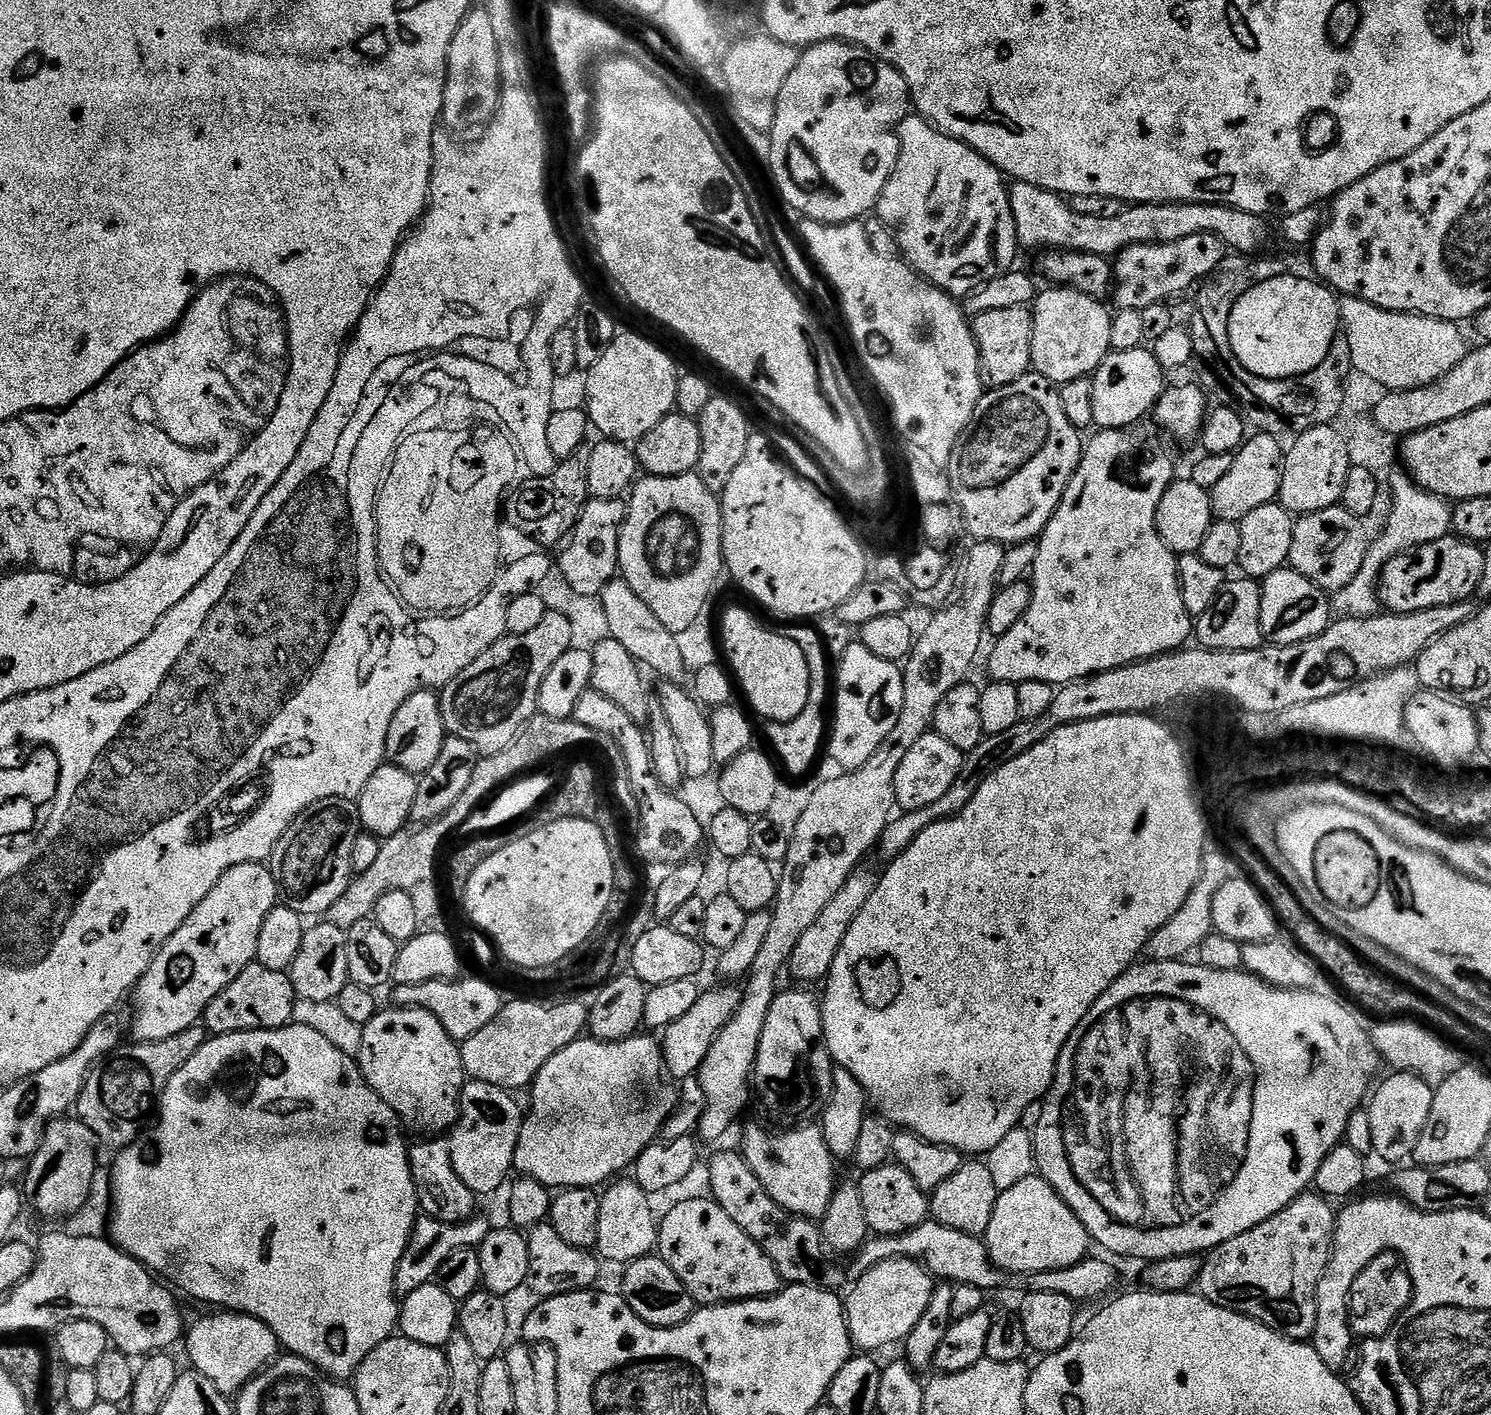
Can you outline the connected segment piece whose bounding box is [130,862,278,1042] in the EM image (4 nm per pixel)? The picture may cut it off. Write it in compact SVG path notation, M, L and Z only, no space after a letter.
M267 863L243 864L234 866L218 878L214 890L198 902L198 906L182 922L182 926L167 942L160 947L160 952L153 958L152 965L146 970L144 977L134 989L136 996L136 1017L130 1020L130 1032L137 1041L158 1042L166 1038L174 1038L174 1034L182 1034L182 1030L195 1028L201 1023L206 1006L246 970L256 959L258 950L258 934L262 934L262 922L266 922L266 914L277 907L278 889L272 877L271 867Z

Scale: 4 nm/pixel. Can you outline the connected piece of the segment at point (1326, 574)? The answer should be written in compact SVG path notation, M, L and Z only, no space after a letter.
M1342 506L1312 512L1296 520L1294 542L1290 542L1288 564L1295 572L1302 574L1310 582L1335 594L1354 582L1354 574L1362 570L1362 562L1368 553L1370 535L1364 529L1365 521L1350 514Z

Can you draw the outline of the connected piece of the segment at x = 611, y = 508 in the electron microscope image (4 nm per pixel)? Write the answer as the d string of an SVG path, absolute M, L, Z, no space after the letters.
M589 499L581 510L572 529L563 545L564 553L558 556L558 566L565 575L565 582L574 590L575 594L582 596L599 597L611 580L617 579L620 559L618 546L620 545L620 531L628 513L628 505L623 499L593 500Z

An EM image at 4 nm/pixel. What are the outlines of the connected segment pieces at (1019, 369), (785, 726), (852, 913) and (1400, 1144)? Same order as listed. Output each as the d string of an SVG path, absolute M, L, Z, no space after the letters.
M1013 306L1010 310L986 310L986 314L971 317L970 323L980 355L980 381L984 383L985 389L1010 386L1010 382L1018 382L1018 378L1022 378L1030 371L1032 368L1032 339L1034 338L1031 307Z
M792 622L789 628L783 629L783 634L786 638L790 638L794 642L798 642L798 646L802 646L802 654L806 654L806 666L810 666L810 698L806 702L806 710L802 710L802 714L798 714L798 718L793 720L782 720L779 722L772 722L767 725L768 727L768 740L772 743L771 751L778 757L780 755L779 763L784 763L783 771L789 772L792 776L804 776L808 771L813 771L814 765L821 759L820 748L822 752L822 745L826 740L826 720L824 724L824 707L829 707L830 704L830 668L828 672L828 663L830 663L830 657L828 649L824 646L824 640L817 634L815 627L806 625L804 622Z
M861 866L852 873L851 878L842 886L842 890L838 890L838 894L834 894L834 898L830 898L826 910L822 910L822 914L818 914L814 926L810 926L810 930L806 930L806 934L802 934L798 946L794 946L794 954L790 961L790 972L792 968L794 979L823 981L831 972L834 957L838 954L838 946L842 946L842 938L846 938L846 930L850 930L854 918L858 918L862 906L866 906L870 894L874 894L876 889L877 873L867 872L866 868Z
M1411 1072L1392 1074L1392 1077L1378 1088L1371 1093L1370 1103L1366 1108L1370 1118L1370 1131L1374 1133L1372 1152L1396 1166L1411 1157L1418 1146L1418 1138L1422 1138L1422 1126L1426 1126L1426 1118L1430 1118L1434 1088Z

